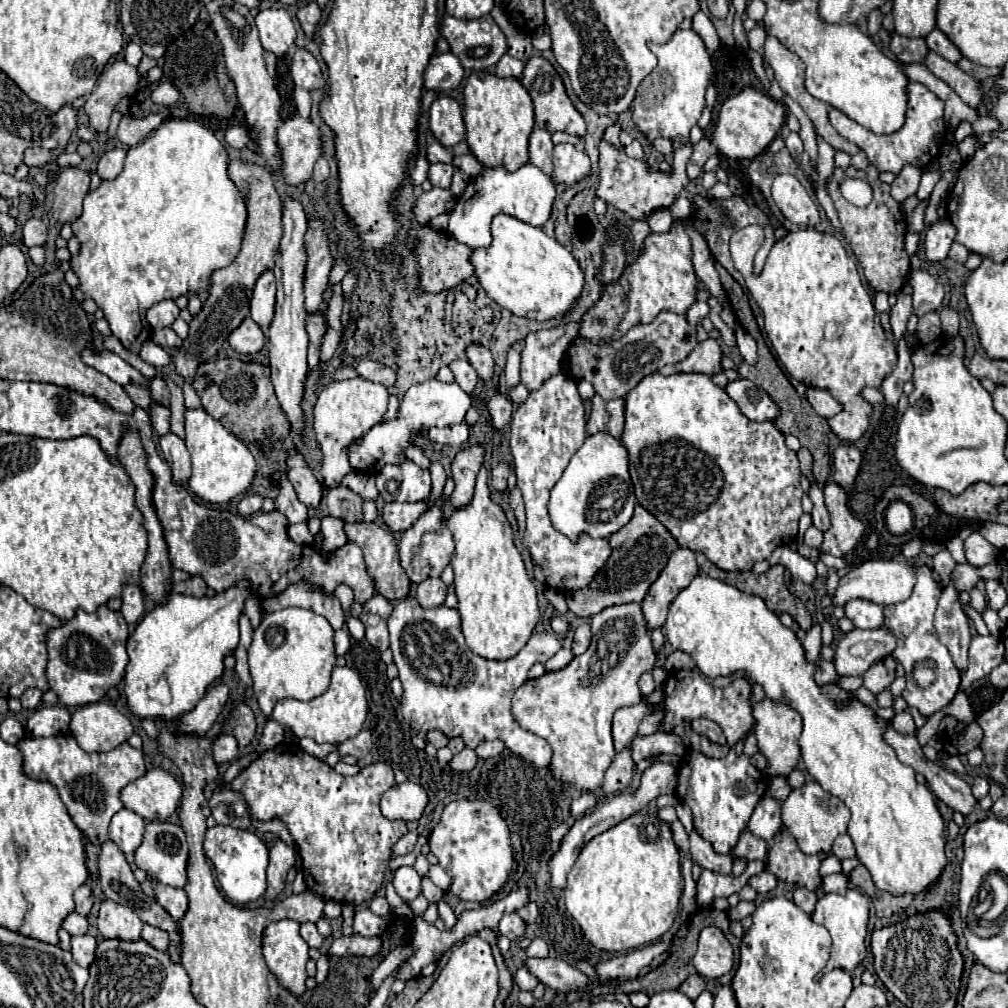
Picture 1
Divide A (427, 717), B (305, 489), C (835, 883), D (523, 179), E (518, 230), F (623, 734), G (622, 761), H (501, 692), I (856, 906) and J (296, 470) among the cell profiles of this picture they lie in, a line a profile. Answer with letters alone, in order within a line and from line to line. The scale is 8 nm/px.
A H
B J
C
D
E
F
G
I

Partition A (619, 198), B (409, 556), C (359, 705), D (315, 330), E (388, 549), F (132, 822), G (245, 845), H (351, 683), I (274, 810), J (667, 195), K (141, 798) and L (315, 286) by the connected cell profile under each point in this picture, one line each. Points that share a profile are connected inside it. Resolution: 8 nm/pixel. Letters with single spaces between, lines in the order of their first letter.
A J
B
C H
D
E
F
G
I
K
L

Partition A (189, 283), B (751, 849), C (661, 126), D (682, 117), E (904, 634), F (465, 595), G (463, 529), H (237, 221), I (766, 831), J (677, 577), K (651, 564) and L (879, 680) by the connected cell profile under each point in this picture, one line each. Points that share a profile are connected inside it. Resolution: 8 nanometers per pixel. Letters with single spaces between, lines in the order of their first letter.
A H
B
C D
E
F G
I
J
K
L

